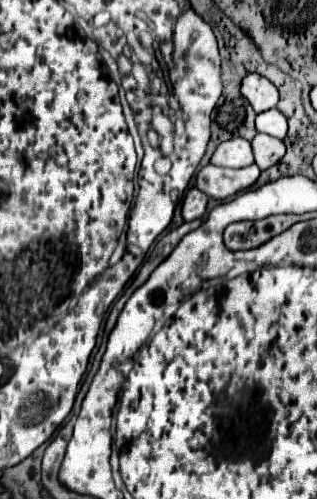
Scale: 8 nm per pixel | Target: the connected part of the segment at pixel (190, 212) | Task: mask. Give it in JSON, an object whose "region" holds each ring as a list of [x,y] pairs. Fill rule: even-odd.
{"region":[[[190,188],[182,202],[182,218],[186,222],[194,218],[202,218],[206,212],[206,204],[208,204],[208,196],[202,194],[198,188]]]}

